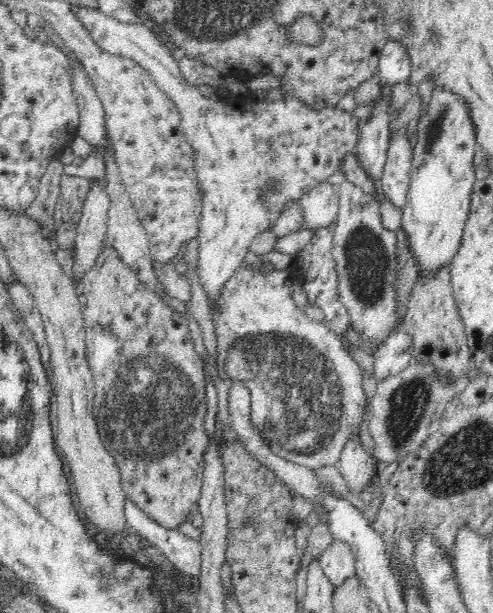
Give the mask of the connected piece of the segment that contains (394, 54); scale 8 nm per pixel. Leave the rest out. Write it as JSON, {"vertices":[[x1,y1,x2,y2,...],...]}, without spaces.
{"vertices":[[389,39,379,53,378,59,376,75,381,77,381,85,393,86,409,79,412,64,404,44]]}

